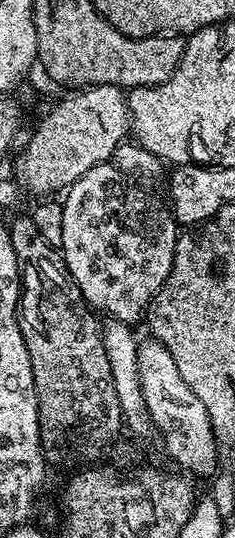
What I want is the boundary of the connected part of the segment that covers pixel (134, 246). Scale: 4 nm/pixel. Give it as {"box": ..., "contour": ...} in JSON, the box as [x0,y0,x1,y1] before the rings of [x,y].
{"box":[59,143,179,323],"contour":[[[122,143],[118,145],[115,152],[103,161],[91,167],[91,171],[87,171],[87,175],[83,175],[76,183],[69,186],[64,194],[65,201],[61,205],[63,211],[63,239],[59,246],[59,252],[65,259],[65,268],[68,269],[73,282],[79,287],[82,299],[90,309],[98,314],[106,313],[106,318],[112,319],[114,322],[136,323],[135,321],[143,317],[148,310],[149,303],[159,291],[159,287],[163,285],[167,279],[167,275],[171,271],[171,263],[175,255],[175,243],[179,236],[179,222],[173,215],[170,202],[167,200],[167,177],[161,174],[163,162],[160,157],[151,155],[151,151],[147,151],[143,146],[136,143]]]}

